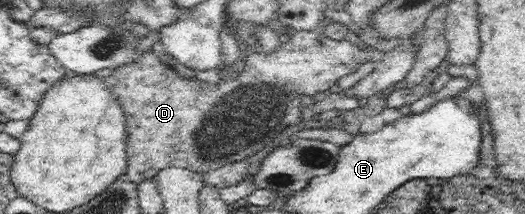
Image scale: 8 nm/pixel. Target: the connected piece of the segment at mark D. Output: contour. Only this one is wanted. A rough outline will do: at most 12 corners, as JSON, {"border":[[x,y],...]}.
{"border":[[299,30],[209,84],[147,50],[104,78],[125,177],[204,174],[303,121],[367,46]]}

